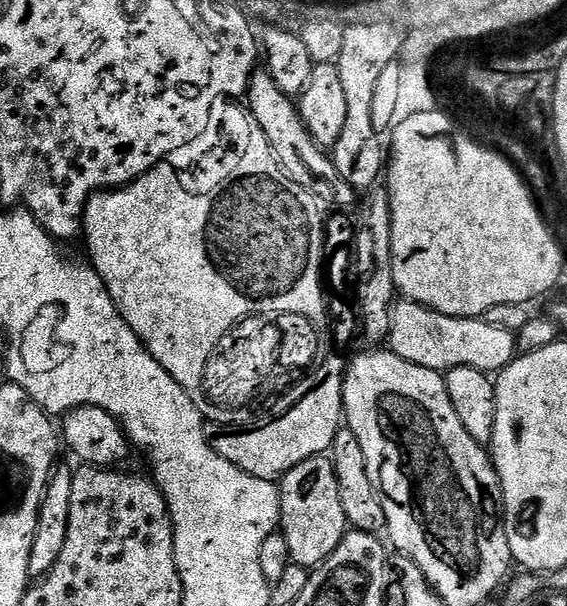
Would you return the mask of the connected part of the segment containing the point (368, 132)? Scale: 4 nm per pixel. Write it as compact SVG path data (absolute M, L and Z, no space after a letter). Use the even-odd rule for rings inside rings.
M388 21L368 22L363 25L349 25L344 30L346 39L342 42L342 55L335 61L342 75L342 88L346 90L346 123L342 127L342 135L336 145L331 146L330 156L334 167L338 167L338 175L350 183L357 191L377 188L379 179L386 169L386 145L380 142L381 134L374 123L374 91L380 87L386 67L393 64L404 45L402 31Z

